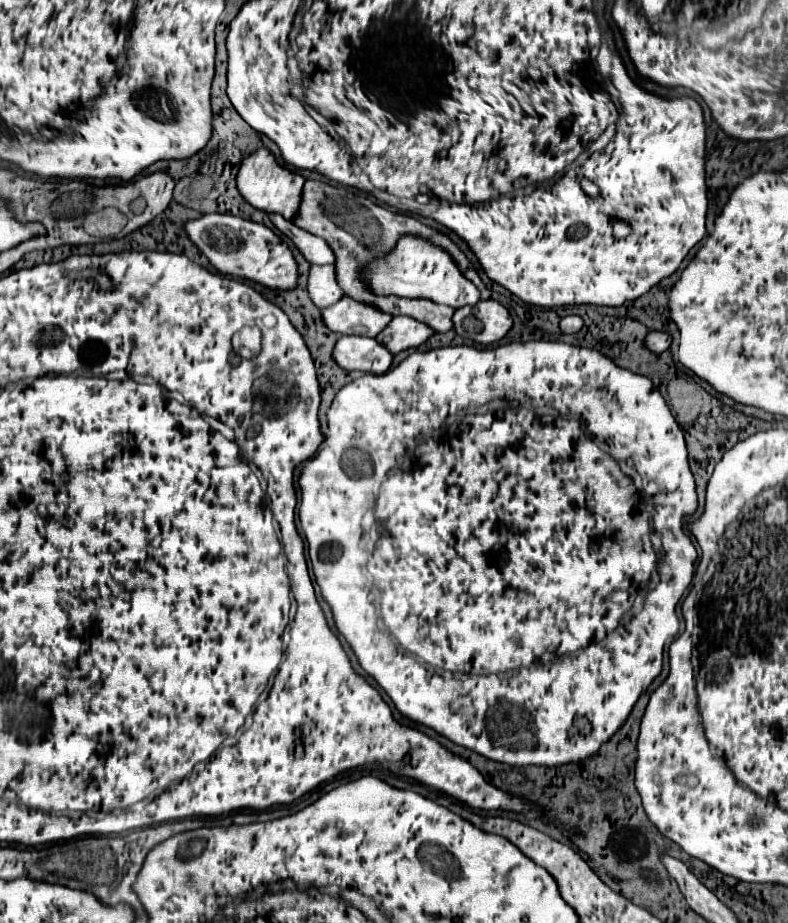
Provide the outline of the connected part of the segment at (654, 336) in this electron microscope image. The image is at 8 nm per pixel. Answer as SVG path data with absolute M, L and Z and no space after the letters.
M650 332L646 336L646 346L654 354L662 354L664 350L670 348L670 344L672 344L672 336L668 332Z

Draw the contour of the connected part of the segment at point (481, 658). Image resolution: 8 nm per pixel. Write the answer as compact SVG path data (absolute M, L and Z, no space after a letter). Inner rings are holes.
M512 342L512 344L506 344L506 346L496 346L496 348L492 348L492 350L476 350L476 348L472 348L472 346L454 346L454 348L436 348L436 350L428 350L428 352L414 352L414 354L410 354L410 356L408 356L408 358L404 358L404 360L402 360L402 362L400 362L400 364L398 364L398 366L396 366L396 368L390 368L390 370L388 370L388 372L386 372L386 374L380 374L380 376L376 376L376 374L364 374L364 376L360 376L360 378L356 378L356 380L352 380L352 382L350 382L350 384L346 384L346 386L344 386L344 388L342 388L342 390L340 390L340 392L338 392L338 394L336 394L336 398L334 398L334 402L332 402L332 406L330 406L330 410L328 410L328 434L326 434L326 440L324 440L324 444L322 444L322 450L318 450L318 452L316 452L316 456L314 456L314 458L310 458L310 460L308 460L308 462L306 462L306 464L304 464L304 470L302 470L302 476L300 476L300 488L302 488L302 500L300 500L300 524L302 524L302 530L304 530L304 536L306 536L306 542L308 542L308 552L310 552L310 562L312 562L312 570L314 570L314 576L316 576L316 582L318 582L318 586L320 586L320 592L322 592L322 596L324 596L324 600L326 600L326 602L328 602L328 604L330 604L330 608L332 608L332 612L334 612L334 622L336 622L336 628L338 628L338 630L340 630L340 634L342 634L342 636L344 636L344 638L346 638L346 642L348 642L348 644L350 644L350 646L352 646L352 650L354 650L354 654L356 654L356 658L358 658L358 662L360 662L360 666L362 666L362 668L364 668L364 672L366 672L366 674L370 674L370 676L372 676L372 678L374 678L374 680L376 680L376 682L378 682L378 684L380 684L380 686L382 686L382 688L384 688L384 690L386 690L386 692L388 692L388 696L390 696L390 698L392 698L392 702L394 702L394 704L396 704L396 708L398 708L398 710L400 710L400 712L402 712L402 714L404 714L404 716L406 716L406 718L410 718L410 720L414 720L414 722L418 722L418 724L424 724L424 726L430 726L430 728L434 728L434 730L436 730L436 732L440 732L440 734L442 734L442 736L446 736L446 738L450 738L450 740L452 740L452 742L454 742L454 744L458 744L458 746L466 746L466 748L470 748L470 750L474 750L474 752L478 752L478 754L482 754L482 756L486 756L486 758L490 758L490 760L498 760L498 762L506 762L506 764L510 764L510 766L560 766L560 764L568 764L568 762L580 762L580 760L584 760L584 758L588 758L588 756L592 756L592 754L596 754L596 752L598 752L598 748L600 748L600 746L602 746L602 744L604 744L604 742L606 742L606 740L608 740L608 738L610 738L610 736L612 736L612 734L614 734L614 732L616 732L616 730L618 730L618 728L620 728L620 726L622 726L622 722L624 722L624 720L626 720L626 718L628 718L628 714L630 714L630 710L632 710L632 706L634 706L634 704L636 704L636 700L638 700L638 696L640 696L640 694L642 694L642 690L644 690L644 688L648 688L648 686L650 686L650 682L652 682L652 680L654 680L654 678L656 678L656 676L658 676L658 674L660 674L660 670L662 670L662 650L664 650L664 644L666 644L666 642L668 642L668 640L670 640L670 639L671 639L671 638L676 638L676 637L677 637L677 636L678 636L678 634L679 634L679 632L678 632L678 631L679 631L679 629L680 629L680 618L679 618L679 616L678 616L678 614L676 614L676 606L678 606L678 600L680 600L680 598L682 598L682 594L684 594L684 590L686 590L686 588L688 588L688 584L690 584L690 580L692 580L692 574L694 574L694 562L696 562L696 556L698 556L698 554L696 554L696 548L694 548L694 546L692 546L692 542L690 542L690 538L688 538L688 536L686 536L686 534L684 534L684 530L682 530L682 518L684 518L684 516L686 516L686 514L692 514L692 512L694 512L694 510L696 510L696 506L698 506L698 498L696 498L696 486L694 486L694 476L692 476L692 472L690 472L690 468L688 468L688 452L686 452L686 442L684 442L684 434L682 434L682 430L680 430L680 428L678 428L678 424L676 424L676 420L674 420L674 416L672 416L672 412L670 412L670 410L668 410L668 406L666 406L666 402L664 402L664 398L662 398L662 394L660 394L660 392L658 392L658 390L656 390L656 388L654 388L654 384L652 384L652 382L650 382L650 380L648 380L648 378L646 378L646 376L640 376L640 374L634 374L634 372L630 372L630 370L624 370L624 368L620 368L620 366L616 366L616 364L614 364L614 362L612 362L612 360L610 360L610 358L606 358L606 356L602 356L602 354L600 354L600 352L596 352L596 350L590 350L590 348L578 348L578 346L570 346L570 344L564 344L564 342L524 342L524 344L522 344L522 342ZM490 400L506 400L506 402L508 402L508 404L510 404L510 406L514 406L514 410L512 410L512 408L508 408L508 412L506 412L506 416L504 416L504 418L496 418L496 420L494 420L494 422L492 422L492 426L490 426L490 428L480 428L480 430L484 430L484 438L480 438L480 434L476 434L476 436L478 436L478 438L470 438L470 436L468 436L468 434L462 434L462 438L460 438L460 434L458 434L458 442L456 442L456 440L448 440L448 442L442 442L442 444L440 444L440 440L436 440L436 438L434 438L434 432L438 432L438 430L440 430L440 426L442 426L442 422L444 422L444 420L446 420L446 418L448 418L448 416L456 416L456 414L458 414L458 412L460 412L460 410L466 410L466 408L470 408L470 406L482 406L482 404L486 404L486 402L490 402ZM400 458L402 458L402 460L404 460L404 468L402 468L402 470L394 470L394 468L398 468L398 460L400 460ZM618 462L626 462L626 464L630 464L630 466L632 466L632 468L634 468L634 470L636 470L636 472L638 472L638 474L640 474L640 476L642 476L642 482L644 482L644 492L646 492L646 496L650 496L650 498L652 498L652 510L650 510L650 522L648 522L648 514L640 514L640 510L638 510L638 508L636 508L636 506L638 506L638 496L636 496L636 488L634 488L634 482L632 482L632 480L630 480L630 478L628 478L628 476L626 476L626 474L622 474L622 470L620 470L620 466L618 466ZM366 472L386 472L386 474L388 474L388 478L386 478L386 480L384 480L384 482L374 482L374 478L372 478L372 480L370 480L370 478L368 478L368 480L366 480ZM364 514L370 514L370 536L368 536L368 540L366 540L366 544L368 544L368 550L366 550L366 548L364 548L364 552L366 552L366 560L362 560L362 558L356 558L356 552L352 552L352 548L356 548L356 546L362 546L362 544L354 544L354 546L342 546L342 538L346 538L346 530L350 530L350 534L354 534L354 542L360 542L360 540L362 540L362 536L364 536L364 530L362 530L362 518L364 518ZM650 526L654 526L654 534L656 534L656 536L658 536L658 538L660 538L660 552L658 552L658 558L660 558L660 560L658 560L658 582L656 582L656 586L654 586L654 590L650 590L650 592L648 592L648 594L646 594L646 598L644 598L644 606L642 606L642 610L640 610L640 612L638 612L638 614L634 614L634 616L628 616L628 618L624 618L624 614L626 614L626 612L628 612L628 610L630 610L630 604L632 604L632 600L634 600L634 596L636 596L636 594L638 594L638 588L640 588L640 586L642 586L642 582L640 582L640 578L638 578L638 576L648 576L648 578L650 578L650 574L652 574L652 572L656 572L656 552L654 552L654 548L652 548L652 542L650 542L650 534L652 534L652 528L650 528ZM506 670L508 670L508 672L516 672L516 676L518 676L518 680L506 680Z

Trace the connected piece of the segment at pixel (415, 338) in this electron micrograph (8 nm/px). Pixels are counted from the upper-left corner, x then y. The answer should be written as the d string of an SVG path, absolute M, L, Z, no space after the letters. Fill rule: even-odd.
M398 316L390 322L390 326L386 326L376 336L376 340L382 342L392 354L398 354L402 350L420 346L432 334L434 334L434 330L430 330L430 326L422 326L422 322L414 322L414 318Z

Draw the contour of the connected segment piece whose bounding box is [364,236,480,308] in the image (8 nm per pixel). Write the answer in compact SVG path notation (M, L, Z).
M404 236L386 260L378 260L364 270L364 278L370 282L372 290L378 294L398 294L408 298L430 298L436 304L446 304L452 308L476 306L480 300L478 288L466 280L456 268L454 260L440 248L432 246L422 238Z

